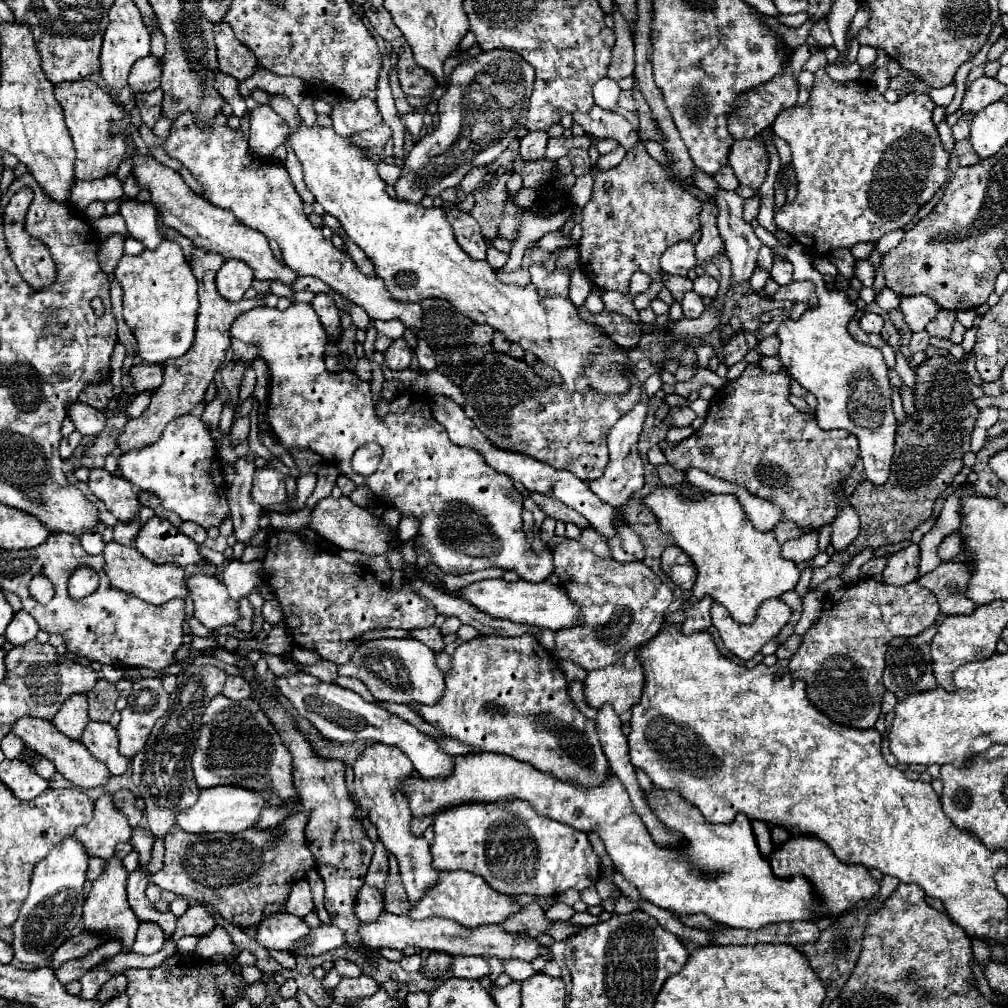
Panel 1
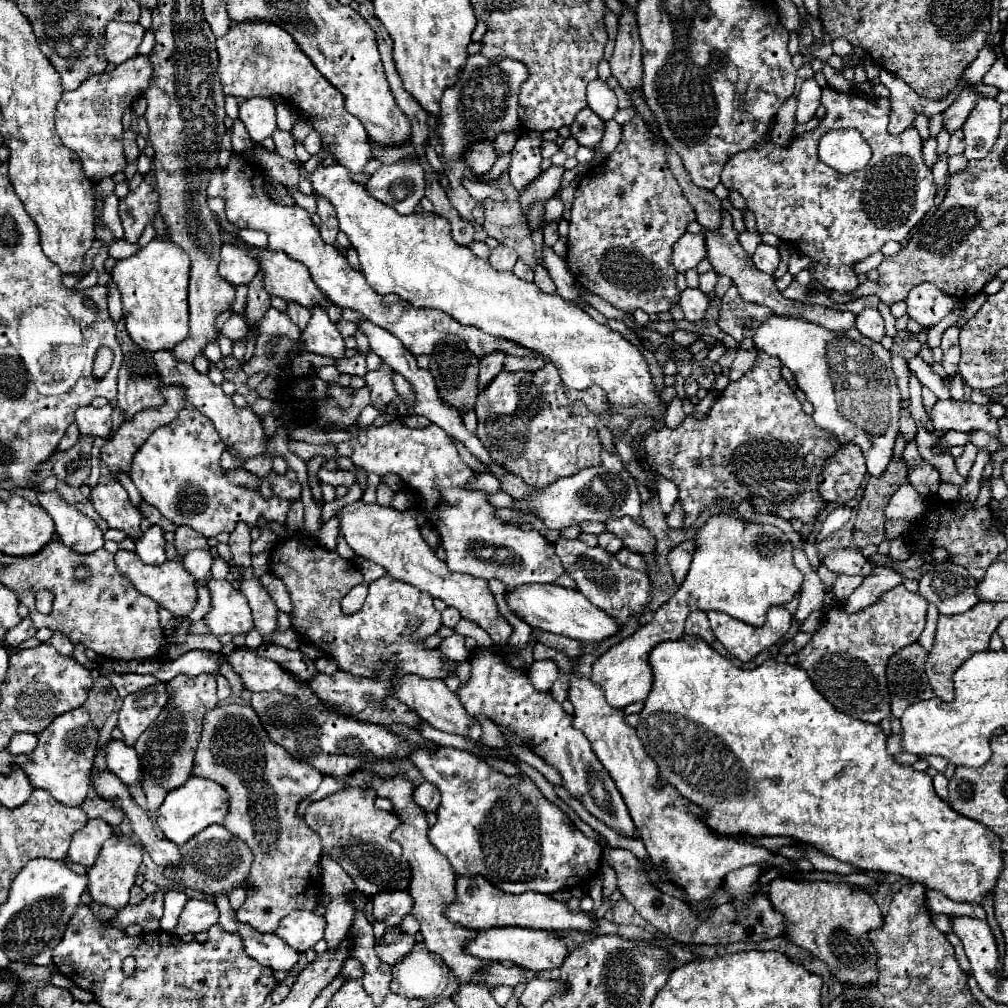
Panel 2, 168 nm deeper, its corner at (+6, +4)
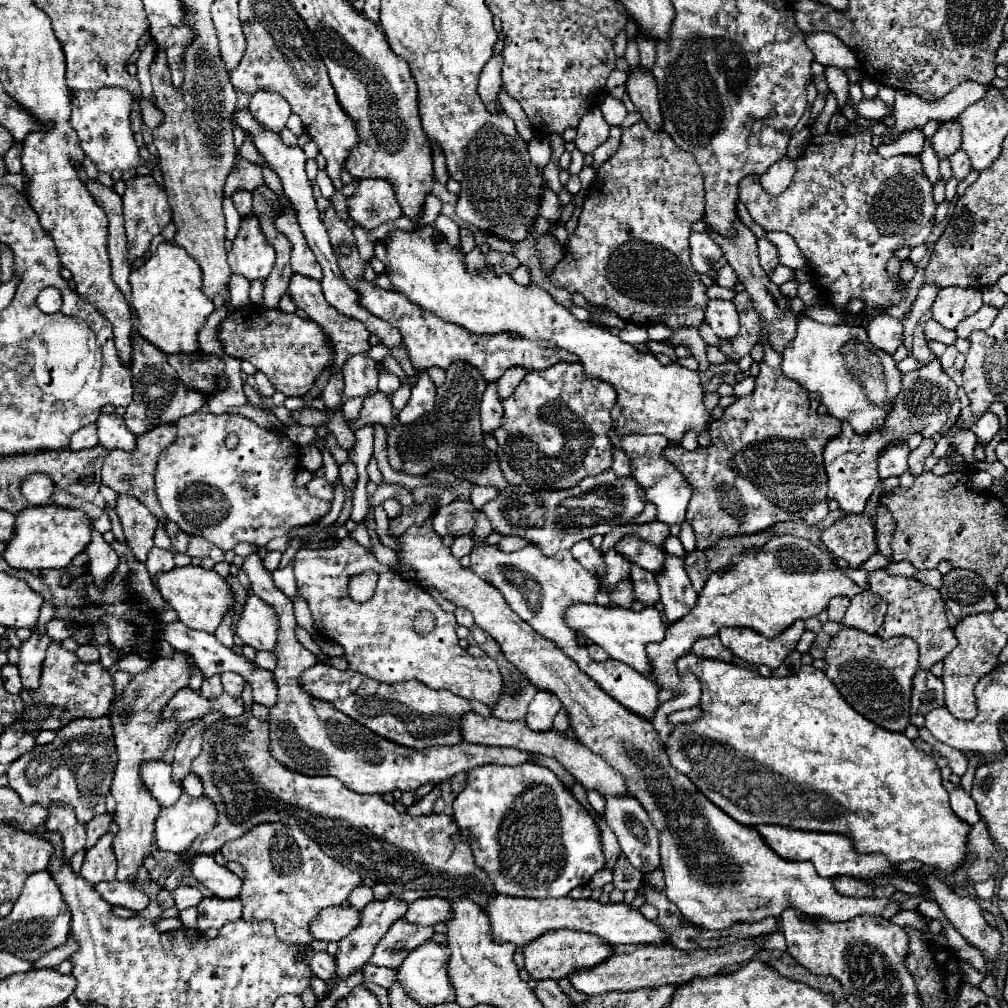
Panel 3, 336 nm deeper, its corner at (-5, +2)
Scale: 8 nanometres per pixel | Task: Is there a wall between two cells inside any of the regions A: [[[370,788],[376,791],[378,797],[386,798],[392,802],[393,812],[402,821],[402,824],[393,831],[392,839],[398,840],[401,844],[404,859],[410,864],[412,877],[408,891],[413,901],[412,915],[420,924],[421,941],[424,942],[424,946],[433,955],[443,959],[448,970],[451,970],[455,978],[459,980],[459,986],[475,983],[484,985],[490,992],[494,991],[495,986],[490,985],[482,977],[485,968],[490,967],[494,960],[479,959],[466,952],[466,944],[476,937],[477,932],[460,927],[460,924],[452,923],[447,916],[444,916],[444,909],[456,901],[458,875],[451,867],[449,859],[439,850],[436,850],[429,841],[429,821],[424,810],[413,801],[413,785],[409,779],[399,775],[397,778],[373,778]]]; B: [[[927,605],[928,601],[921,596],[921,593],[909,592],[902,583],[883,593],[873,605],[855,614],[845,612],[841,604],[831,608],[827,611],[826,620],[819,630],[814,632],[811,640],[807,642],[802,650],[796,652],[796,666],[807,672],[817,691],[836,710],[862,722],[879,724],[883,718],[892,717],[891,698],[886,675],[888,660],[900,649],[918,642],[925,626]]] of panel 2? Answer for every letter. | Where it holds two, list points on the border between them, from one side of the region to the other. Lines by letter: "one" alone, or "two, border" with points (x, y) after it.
A: one
B: one

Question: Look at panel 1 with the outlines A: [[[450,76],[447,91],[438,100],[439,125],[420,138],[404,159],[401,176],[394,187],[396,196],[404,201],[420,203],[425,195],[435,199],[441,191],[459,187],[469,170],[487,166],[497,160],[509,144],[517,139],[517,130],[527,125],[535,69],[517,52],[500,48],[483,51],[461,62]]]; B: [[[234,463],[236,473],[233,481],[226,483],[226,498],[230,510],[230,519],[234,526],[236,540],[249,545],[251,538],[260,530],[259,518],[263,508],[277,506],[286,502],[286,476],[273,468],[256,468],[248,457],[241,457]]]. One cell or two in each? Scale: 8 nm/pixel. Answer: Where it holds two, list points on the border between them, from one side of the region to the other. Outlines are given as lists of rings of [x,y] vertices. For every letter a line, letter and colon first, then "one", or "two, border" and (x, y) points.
A: one
B: two, border (256, 468), (251, 482), (250, 495), (262, 508)

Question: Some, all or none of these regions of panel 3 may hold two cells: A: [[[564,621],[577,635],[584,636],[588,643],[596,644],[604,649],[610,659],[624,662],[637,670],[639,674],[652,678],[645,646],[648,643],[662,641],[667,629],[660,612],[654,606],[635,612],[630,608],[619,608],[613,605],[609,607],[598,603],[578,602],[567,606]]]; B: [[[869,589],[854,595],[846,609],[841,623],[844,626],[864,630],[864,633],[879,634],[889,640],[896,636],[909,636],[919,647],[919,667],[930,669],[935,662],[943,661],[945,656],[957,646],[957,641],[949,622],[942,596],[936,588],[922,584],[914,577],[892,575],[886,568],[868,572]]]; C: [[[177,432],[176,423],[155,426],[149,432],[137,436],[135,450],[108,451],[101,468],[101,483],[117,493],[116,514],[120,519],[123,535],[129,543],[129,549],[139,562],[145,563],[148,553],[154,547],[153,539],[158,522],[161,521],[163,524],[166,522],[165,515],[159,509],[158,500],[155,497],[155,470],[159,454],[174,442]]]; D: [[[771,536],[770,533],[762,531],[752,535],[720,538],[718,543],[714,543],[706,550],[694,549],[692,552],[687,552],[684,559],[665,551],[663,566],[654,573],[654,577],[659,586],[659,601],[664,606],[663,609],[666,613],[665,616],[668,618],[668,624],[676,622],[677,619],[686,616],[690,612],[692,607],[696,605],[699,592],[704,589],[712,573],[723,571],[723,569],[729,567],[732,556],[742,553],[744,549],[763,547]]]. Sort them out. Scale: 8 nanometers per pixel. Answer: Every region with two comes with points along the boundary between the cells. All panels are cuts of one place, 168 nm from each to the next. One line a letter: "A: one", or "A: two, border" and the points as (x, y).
A: one
B: two, border (869, 588), (887, 605), (883, 622), (877, 632)
C: two, border (117, 494), (127, 493), (134, 496), (159, 520)
D: two, border (683, 559), (691, 586), (698, 593)

